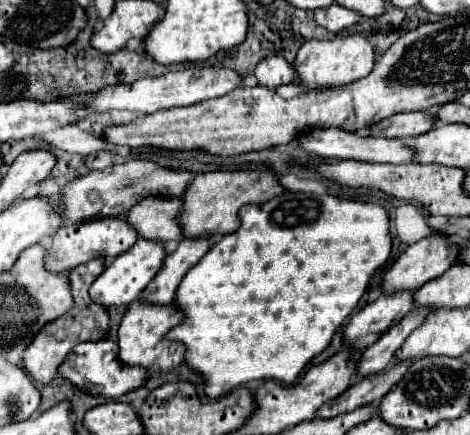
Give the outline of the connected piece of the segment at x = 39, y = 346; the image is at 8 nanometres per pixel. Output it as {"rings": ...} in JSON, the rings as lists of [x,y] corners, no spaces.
{"rings":[[[95,259],[83,267],[75,267],[73,271],[69,271],[69,283],[71,283],[71,293],[73,293],[73,307],[57,317],[55,321],[47,323],[41,327],[41,331],[33,337],[33,341],[29,343],[29,347],[23,353],[23,367],[29,371],[29,375],[39,381],[39,383],[49,383],[55,375],[57,375],[57,367],[63,363],[63,359],[71,353],[71,349],[77,343],[83,341],[97,341],[103,339],[107,329],[109,329],[109,315],[103,307],[99,307],[97,303],[91,301],[89,297],[89,287],[91,283],[99,277],[99,273],[105,269],[101,259]]]}

